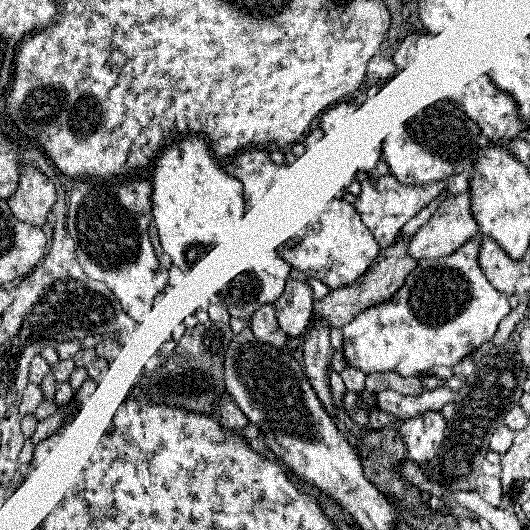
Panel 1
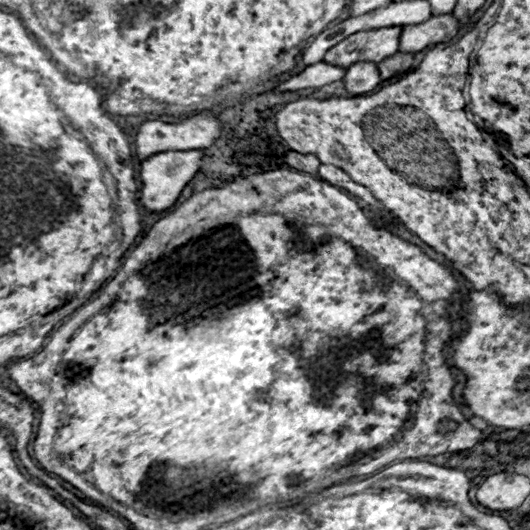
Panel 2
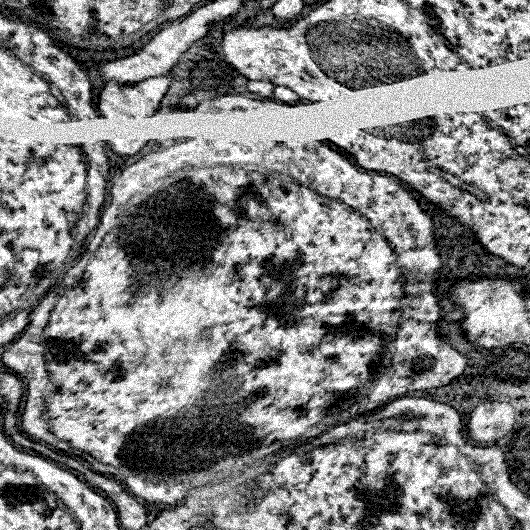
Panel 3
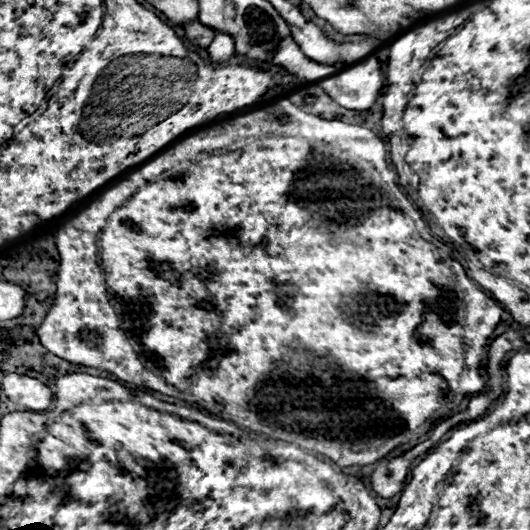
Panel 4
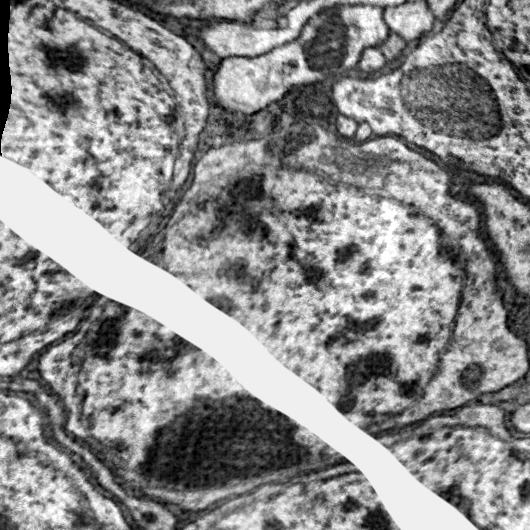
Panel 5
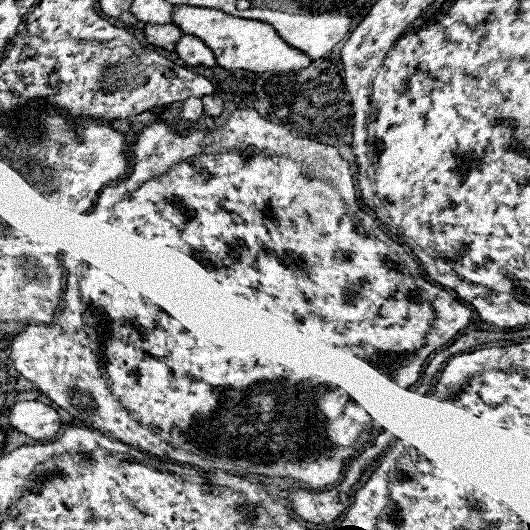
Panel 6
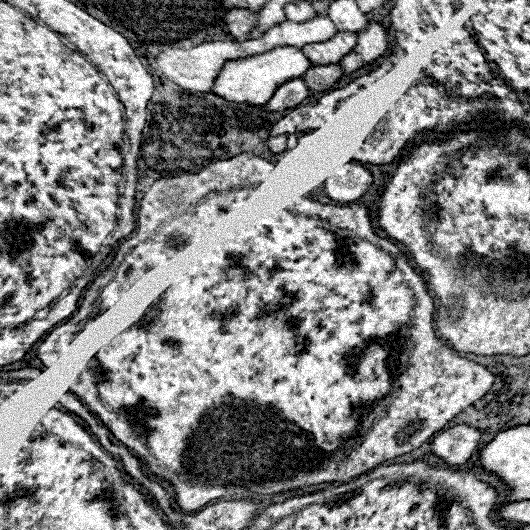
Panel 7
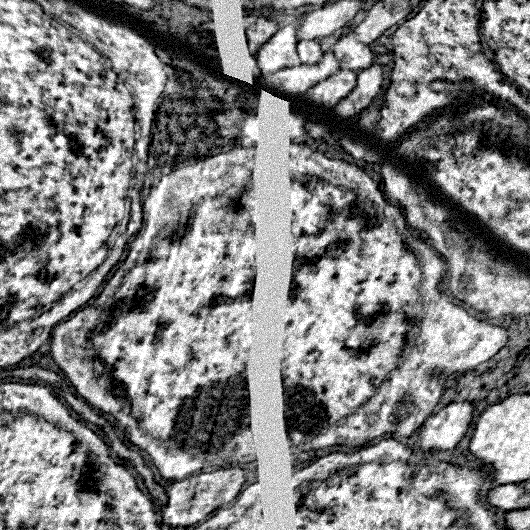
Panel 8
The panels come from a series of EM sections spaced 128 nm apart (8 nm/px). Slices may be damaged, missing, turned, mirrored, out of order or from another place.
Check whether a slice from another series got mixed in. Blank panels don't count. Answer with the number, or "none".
1

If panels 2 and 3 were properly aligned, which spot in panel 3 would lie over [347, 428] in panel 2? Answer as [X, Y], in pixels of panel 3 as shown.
[327, 375]

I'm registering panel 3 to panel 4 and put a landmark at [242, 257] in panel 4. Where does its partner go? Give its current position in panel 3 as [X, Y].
[267, 291]

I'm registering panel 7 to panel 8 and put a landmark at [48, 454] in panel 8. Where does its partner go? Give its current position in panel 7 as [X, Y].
[72, 478]

